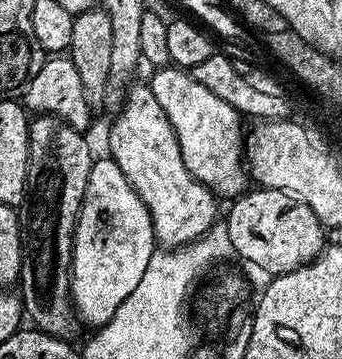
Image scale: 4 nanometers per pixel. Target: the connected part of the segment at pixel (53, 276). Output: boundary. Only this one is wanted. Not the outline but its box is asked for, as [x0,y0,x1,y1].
[19,114,95,339]

